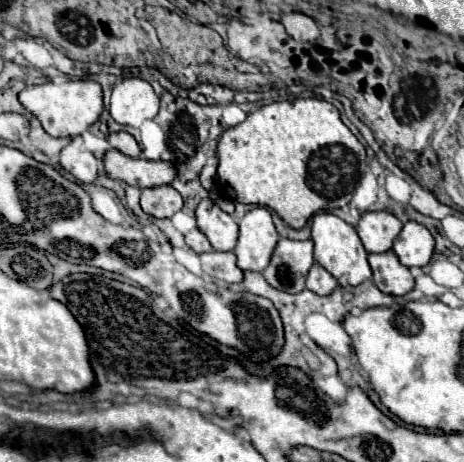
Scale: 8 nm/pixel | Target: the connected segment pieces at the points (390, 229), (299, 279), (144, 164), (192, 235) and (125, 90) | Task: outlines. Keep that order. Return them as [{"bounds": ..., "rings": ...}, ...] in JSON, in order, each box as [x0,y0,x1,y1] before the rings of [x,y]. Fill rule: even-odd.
[{"bounds":[356,212,402,252],"rings":[[[366,212],[356,226],[366,252],[388,252],[400,230],[402,222],[390,212]]]},{"bounds":[262,238,314,294],"rings":[[[280,238],[274,248],[274,256],[268,268],[262,272],[266,282],[276,290],[298,294],[306,288],[306,274],[314,264],[314,242],[294,242],[288,238]]]},{"bounds":[104,150,176,188],"rings":[[[108,150],[104,154],[104,172],[114,180],[122,180],[130,186],[140,188],[164,186],[170,184],[176,176],[176,168],[170,162],[130,158],[118,150]]]},{"bounds":[186,228,214,254],"rings":[[[194,228],[194,230],[190,230],[190,232],[186,234],[186,244],[188,244],[194,252],[198,252],[198,254],[202,254],[202,252],[212,252],[212,250],[214,250],[212,244],[208,242],[208,238],[206,238],[198,228]]]},{"bounds":[110,78,158,126],"rings":[[[123,78],[112,90],[110,114],[118,124],[140,126],[158,114],[158,96],[142,78]]]}]

